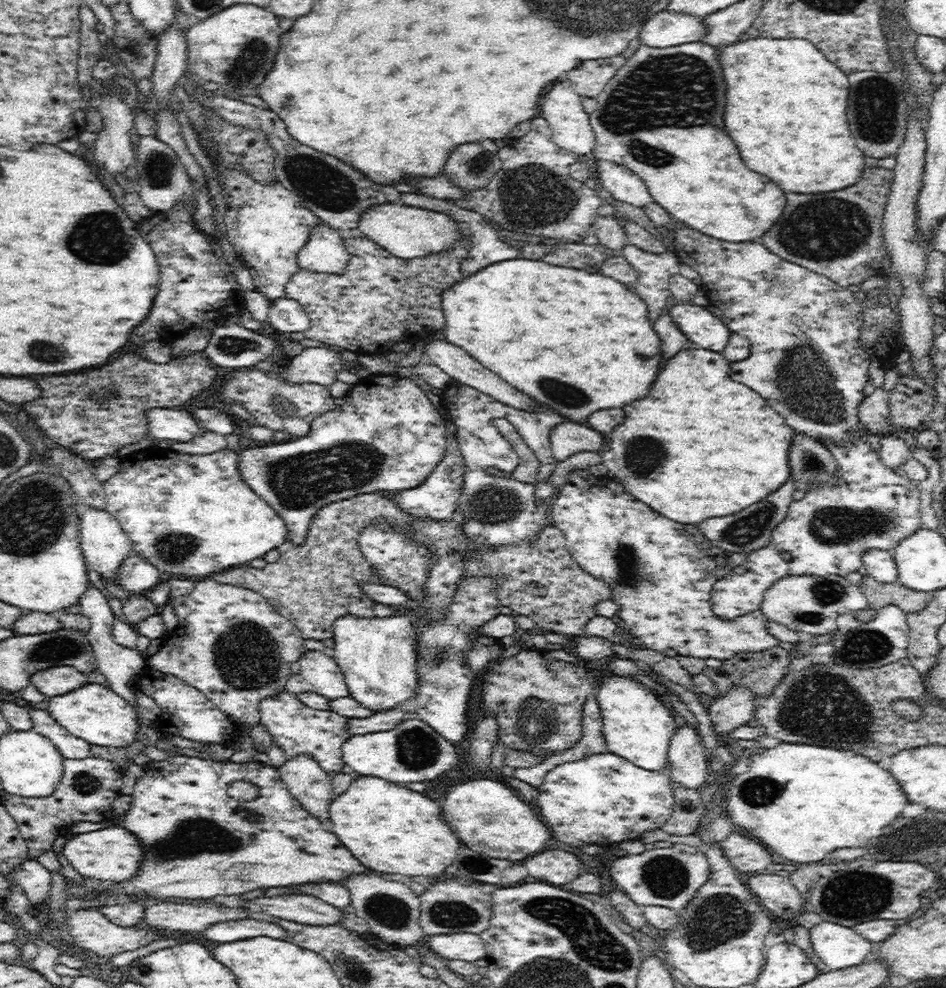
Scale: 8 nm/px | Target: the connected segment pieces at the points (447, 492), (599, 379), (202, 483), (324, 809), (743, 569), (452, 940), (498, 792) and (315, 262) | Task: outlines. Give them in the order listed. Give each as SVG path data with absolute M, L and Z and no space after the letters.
M450 416L447 420L447 449L442 457L442 462L434 468L434 471L426 478L426 481L417 488L398 492L394 502L406 511L408 515L412 515L414 519L450 519L454 510L458 507L459 497L463 490L463 473L465 463L456 443L456 426L452 424Z
M516 258L490 264L453 286L441 296L446 340L464 348L518 390L572 421L585 424L596 410L622 408L646 396L658 376L658 362L662 358L660 338L648 320L647 304L618 280L576 268L552 266L542 260Z
M159 443L135 450L120 457L118 472L103 483L106 510L118 520L132 542L133 551L170 576L204 578L239 567L252 558L262 558L272 548L278 548L288 538L288 527L272 506L252 492L252 488L242 480L238 468L230 466L230 462L239 462L230 448L204 456L178 454Z
M306 754L287 758L277 769L292 796L298 799L310 814L321 821L329 819L330 803L337 797L334 792L333 775Z
M860 429L850 432L848 444L823 442L830 449L836 463L839 465L837 476L832 485L811 487L802 500L796 500L790 506L785 520L771 533L771 542L752 550L745 562L732 568L731 573L717 580L712 587L711 604L717 618L726 620L744 616L760 609L764 594L768 588L785 576L794 574L810 576L838 575L846 577L850 572L864 570L862 555L870 549L895 550L898 543L913 536L924 528L920 519L920 492L916 482L908 476L898 476L890 466L882 463L878 451L874 450L867 438L870 432Z
M472 932L436 934L431 935L427 941L429 949L445 959L474 962L486 956L482 937Z
M485 774L457 784L444 800L444 818L452 824L468 848L510 862L546 850L546 842L550 840L548 828L542 824L542 820L538 820L532 808L514 794L516 791L510 790L507 782Z
M318 223L310 233L310 238L298 252L297 263L300 269L339 275L348 264L349 253L336 229Z

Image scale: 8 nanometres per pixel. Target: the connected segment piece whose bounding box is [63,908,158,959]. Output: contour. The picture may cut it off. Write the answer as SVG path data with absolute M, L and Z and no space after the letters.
M98 908L79 909L72 914L68 914L66 924L63 926L68 930L68 934L74 939L74 944L81 949L90 950L92 954L106 956L108 959L114 958L116 954L137 950L141 946L146 946L158 940L155 928L142 926L122 927L110 922L105 914Z

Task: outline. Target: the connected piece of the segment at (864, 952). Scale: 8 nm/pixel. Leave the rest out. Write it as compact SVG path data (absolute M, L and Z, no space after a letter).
M828 921L819 922L809 933L814 955L832 971L861 964L875 949L853 928Z

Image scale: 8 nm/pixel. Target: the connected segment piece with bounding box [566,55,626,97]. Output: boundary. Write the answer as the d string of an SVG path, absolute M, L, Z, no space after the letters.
M624 56L599 58L582 62L578 68L566 74L570 86L580 96L595 97L602 92L604 84L608 84L619 68L626 62Z

